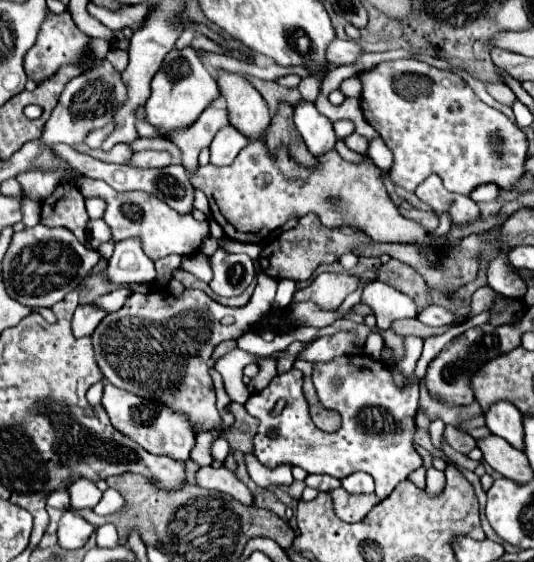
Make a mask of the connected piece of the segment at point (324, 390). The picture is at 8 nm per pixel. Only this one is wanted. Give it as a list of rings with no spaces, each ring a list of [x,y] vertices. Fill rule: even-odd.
[[[408,336],[404,344],[413,344],[407,347],[405,356],[398,363],[398,371],[408,379],[404,387],[394,383],[394,373],[384,363],[380,365],[366,355],[348,355],[344,359],[334,359],[332,363],[314,363],[312,381],[322,405],[343,416],[342,427],[336,433],[318,429],[310,419],[308,403],[302,395],[304,375],[298,369],[276,375],[266,389],[252,393],[244,407],[260,421],[258,433],[254,435],[256,459],[266,467],[278,467],[290,461],[290,465],[298,465],[308,473],[326,473],[336,479],[364,471],[374,477],[378,499],[386,499],[410,471],[422,465],[422,457],[414,445],[414,417],[418,413],[418,381],[414,379],[414,370],[422,353],[423,339]],[[278,399],[286,399],[286,407],[280,415],[270,417],[270,409]],[[270,429],[276,431],[274,439],[268,437]]]

